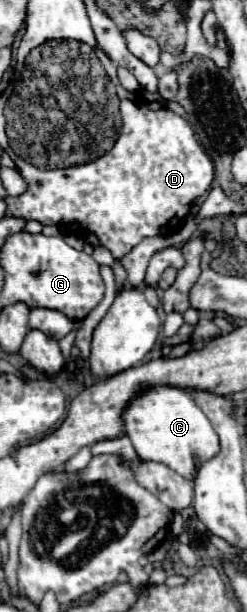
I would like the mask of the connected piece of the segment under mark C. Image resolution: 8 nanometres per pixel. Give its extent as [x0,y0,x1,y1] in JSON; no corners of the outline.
[123,386,219,480]

